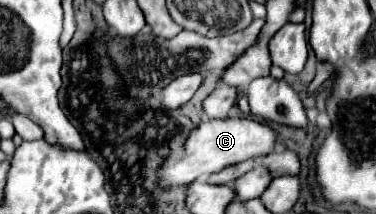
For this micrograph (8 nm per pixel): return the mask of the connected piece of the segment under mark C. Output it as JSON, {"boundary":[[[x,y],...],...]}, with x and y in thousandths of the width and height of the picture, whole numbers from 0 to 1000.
{"boundary":[[[662,542],[636,551],[598,551],[598,561],[540,561],[535,598],[508,617],[492,673],[492,738],[444,738],[439,766],[423,785],[423,860],[434,879],[455,879],[465,860],[508,860],[524,832],[551,832],[604,776],[652,757],[662,738],[694,738],[726,710],[737,664],[737,626],[705,570],[673,561]]]}

